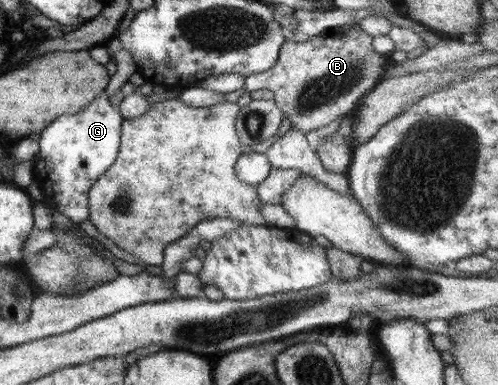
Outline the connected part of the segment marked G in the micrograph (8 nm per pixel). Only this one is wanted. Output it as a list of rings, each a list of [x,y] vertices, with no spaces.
[[[104,93],[90,102],[82,111],[72,115],[58,116],[48,127],[40,132],[39,152],[34,156],[35,178],[41,182],[40,188],[46,200],[54,200],[52,206],[60,210],[63,216],[67,216],[75,224],[80,224],[89,218],[89,189],[109,170],[116,161],[120,147],[121,127],[124,118],[120,110],[111,105],[109,97]]]

